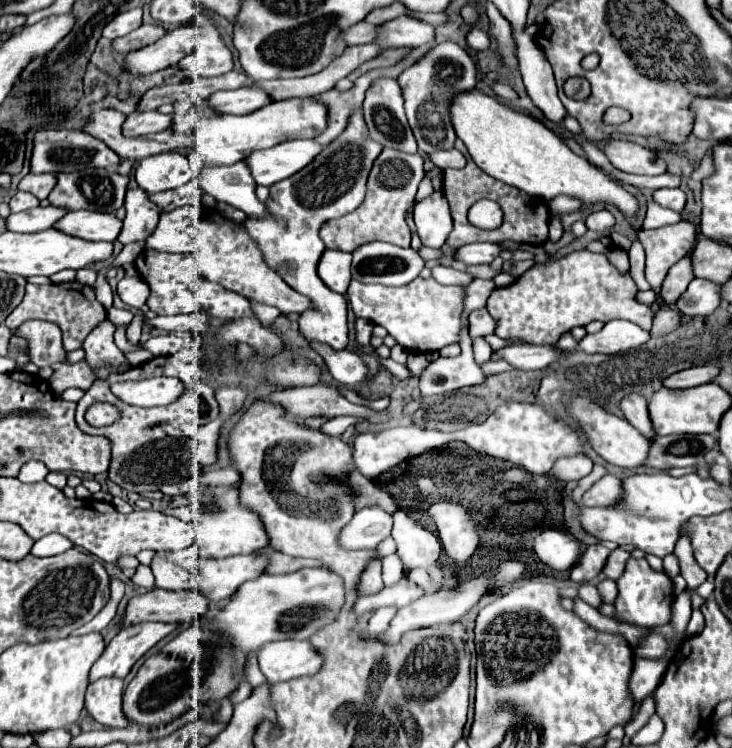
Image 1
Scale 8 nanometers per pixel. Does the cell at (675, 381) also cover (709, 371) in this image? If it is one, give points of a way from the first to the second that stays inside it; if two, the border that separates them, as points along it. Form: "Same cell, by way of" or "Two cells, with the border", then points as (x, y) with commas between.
Same cell, by way of (692, 379)

